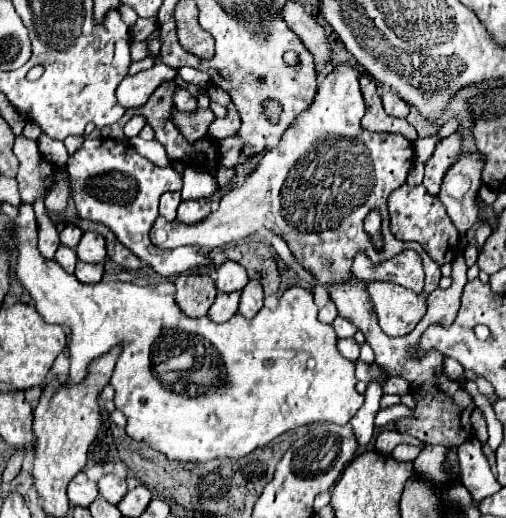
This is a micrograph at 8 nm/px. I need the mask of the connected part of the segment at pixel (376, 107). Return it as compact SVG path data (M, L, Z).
M362 75L360 77L360 87L362 87L362 95L366 101L366 115L362 119L362 125L370 131L388 131L388 133L402 133L404 137L408 137L410 141L416 141L416 131L414 127L406 121L406 119L396 119L386 115L380 95L376 91L376 83L370 75Z

